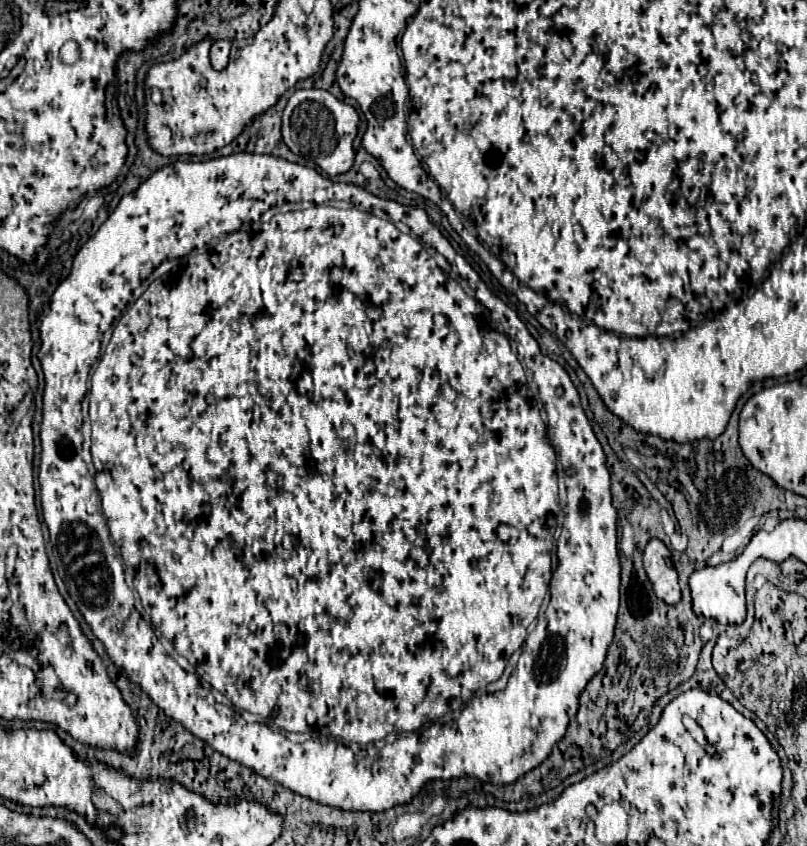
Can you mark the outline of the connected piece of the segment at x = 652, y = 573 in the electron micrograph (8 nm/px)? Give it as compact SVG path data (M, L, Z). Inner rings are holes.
M651 539L643 551L643 565L647 577L655 589L655 595L667 605L675 605L681 599L677 571L671 563L671 553L659 539Z

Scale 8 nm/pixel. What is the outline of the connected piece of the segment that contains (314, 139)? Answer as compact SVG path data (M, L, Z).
M297 89L283 111L283 141L299 157L313 161L325 173L345 173L353 165L353 139L357 135L359 115L353 105L339 101L323 89Z

